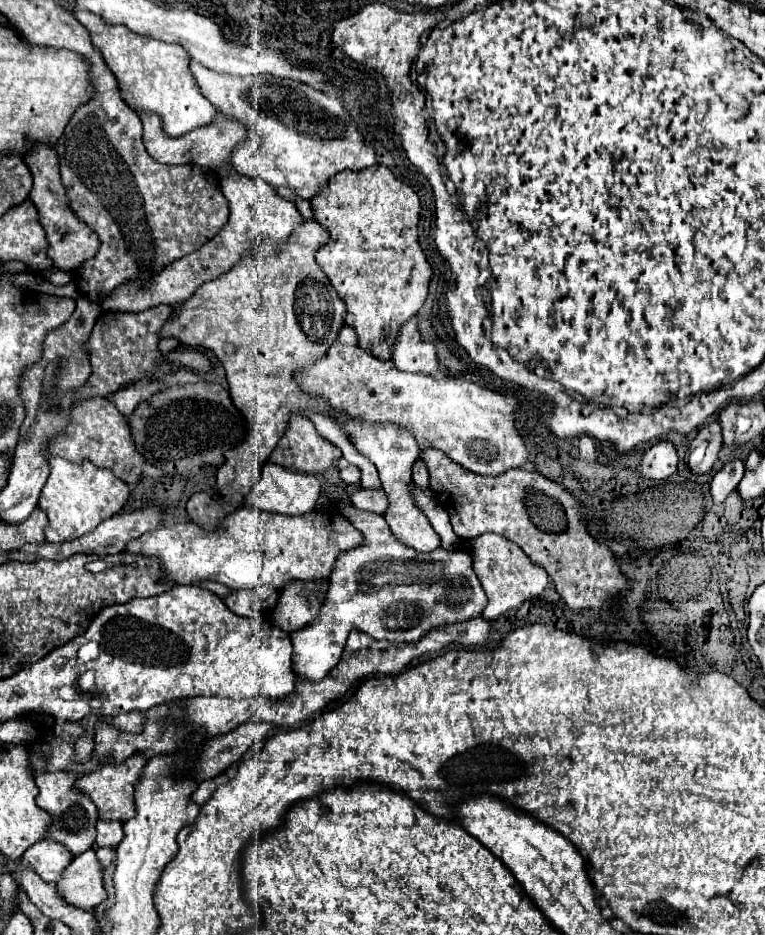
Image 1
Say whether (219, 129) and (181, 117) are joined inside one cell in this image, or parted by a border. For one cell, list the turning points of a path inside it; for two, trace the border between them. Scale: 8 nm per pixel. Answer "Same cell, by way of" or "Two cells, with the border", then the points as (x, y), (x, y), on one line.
Two cells, with the border (177, 137), (182, 137), (184, 134), (200, 128), (200, 126), (210, 125), (210, 122), (213, 122), (217, 115), (217, 110)

